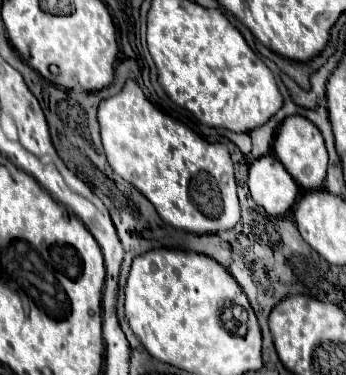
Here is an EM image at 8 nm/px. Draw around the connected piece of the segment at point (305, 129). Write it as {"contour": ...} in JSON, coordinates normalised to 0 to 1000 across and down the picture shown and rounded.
{"contour":[[[829,309],[801,352],[789,400],[795,400],[795,416],[812,427],[812,437],[824,443],[824,453],[847,469],[847,480],[870,501],[882,507],[934,501],[939,464],[945,464],[945,400],[939,400],[934,363],[905,325],[893,325],[876,309]]]}

